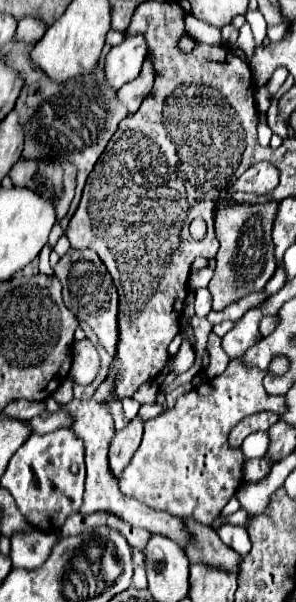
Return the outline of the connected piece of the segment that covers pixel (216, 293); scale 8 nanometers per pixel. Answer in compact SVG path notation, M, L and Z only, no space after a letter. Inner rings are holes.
M230 194L218 200L218 208L214 208L214 230L220 242L220 250L216 256L214 278L208 284L214 310L224 310L238 298L254 290L264 290L266 282L272 278L276 270L276 258L270 230L274 224L276 210L278 202L274 200L264 204L236 204Z

